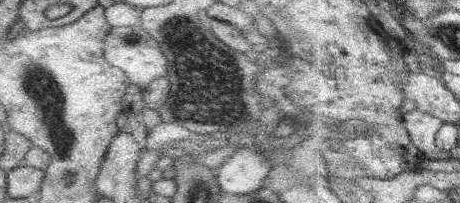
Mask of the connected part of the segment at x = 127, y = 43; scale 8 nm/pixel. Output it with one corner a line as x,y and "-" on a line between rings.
139,26
110,27
104,38
103,58
114,67
119,68
128,78
130,84
139,86
142,90
149,86
151,80
166,76
165,58
157,48
157,42

